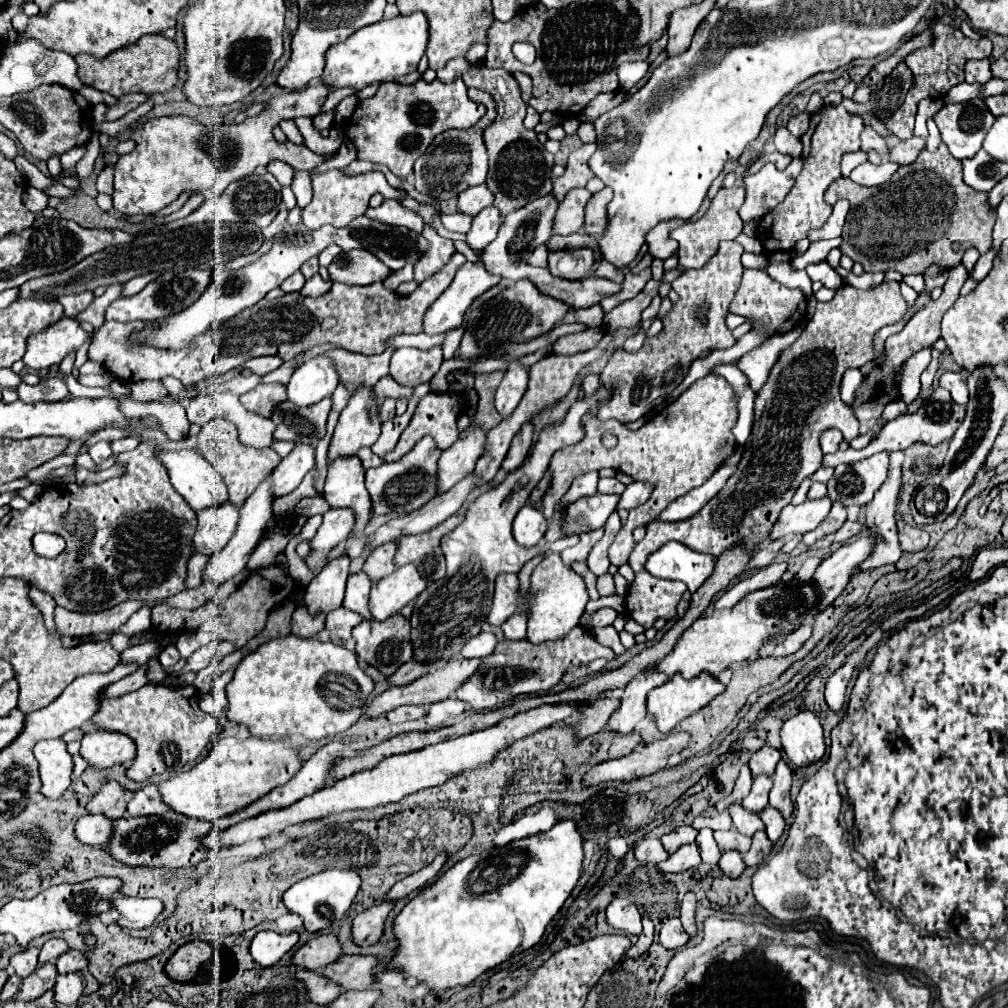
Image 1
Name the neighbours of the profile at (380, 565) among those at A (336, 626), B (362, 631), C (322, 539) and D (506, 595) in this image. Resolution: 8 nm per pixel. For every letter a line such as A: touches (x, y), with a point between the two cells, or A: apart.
A: apart
B: apart
C: apart
D: apart

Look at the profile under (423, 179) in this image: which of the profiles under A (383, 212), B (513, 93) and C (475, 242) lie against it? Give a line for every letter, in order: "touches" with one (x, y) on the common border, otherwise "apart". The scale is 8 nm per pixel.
A: apart
B: touches (487, 127)
C: apart

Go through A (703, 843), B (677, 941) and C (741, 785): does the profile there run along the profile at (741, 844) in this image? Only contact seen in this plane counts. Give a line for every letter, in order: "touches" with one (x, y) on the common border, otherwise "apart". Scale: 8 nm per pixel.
A: touches (716, 841)
B: apart
C: apart

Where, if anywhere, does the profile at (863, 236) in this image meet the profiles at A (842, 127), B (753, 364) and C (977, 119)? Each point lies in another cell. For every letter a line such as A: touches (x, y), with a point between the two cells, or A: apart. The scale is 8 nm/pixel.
A: touches (827, 189)
B: apart
C: touches (950, 152)

